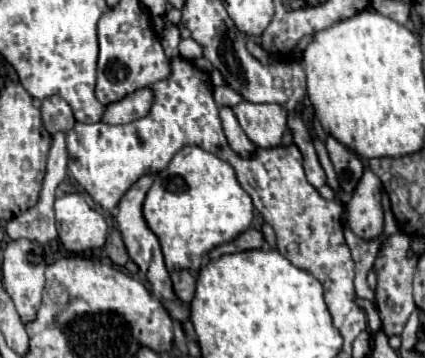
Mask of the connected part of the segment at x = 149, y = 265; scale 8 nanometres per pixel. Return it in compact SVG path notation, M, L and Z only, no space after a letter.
M153 173L141 177L135 185L131 185L131 189L121 197L119 205L117 205L117 227L123 235L123 241L125 241L125 247L129 251L129 257L137 263L139 267L139 273L145 275L145 279L151 283L151 291L153 291L153 297L159 299L165 309L171 313L171 317L175 317L177 321L185 321L189 317L189 305L183 305L177 295L173 293L173 287L171 287L171 279L169 279L169 273L165 269L165 263L163 263L163 255L161 255L161 247L159 247L159 241L157 237L149 231L149 227L145 225L145 219L143 219L143 213L141 213L141 207L143 207L143 201L145 201L145 195L153 183Z

